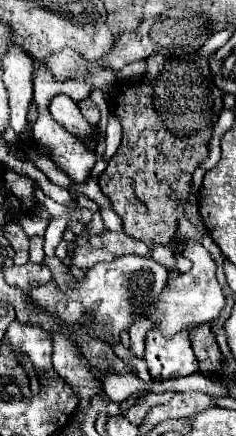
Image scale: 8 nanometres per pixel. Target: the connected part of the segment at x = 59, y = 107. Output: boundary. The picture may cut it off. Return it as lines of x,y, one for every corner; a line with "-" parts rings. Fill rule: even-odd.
56,94
48,104
48,112
58,124
62,124
76,138
84,140
84,138
96,134
96,126
90,126
84,120
78,104
72,98
68,98
66,94

